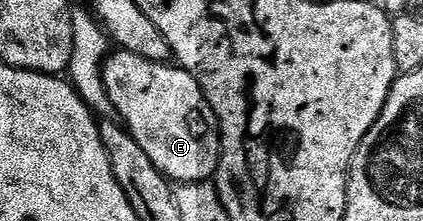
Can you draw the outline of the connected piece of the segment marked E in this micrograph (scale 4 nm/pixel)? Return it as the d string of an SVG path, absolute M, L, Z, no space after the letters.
M113 50L105 58L102 68L104 73L104 91L111 101L119 122L142 145L146 157L154 161L154 165L173 184L202 183L211 180L220 168L220 120L212 112L204 91L194 81L194 77L179 65L171 62L155 63L146 57L138 57L138 53Z

